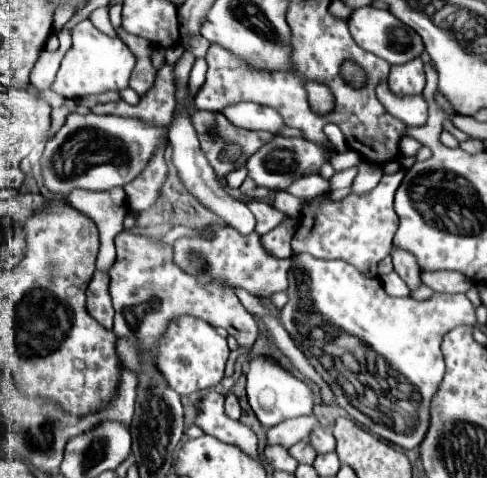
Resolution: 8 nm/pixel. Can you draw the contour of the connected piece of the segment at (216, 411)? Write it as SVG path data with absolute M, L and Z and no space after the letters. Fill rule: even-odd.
M210 391L196 403L196 421L198 427L206 429L206 434L220 439L222 443L240 447L248 457L258 461L258 439L250 427L232 420L224 412L224 395Z

